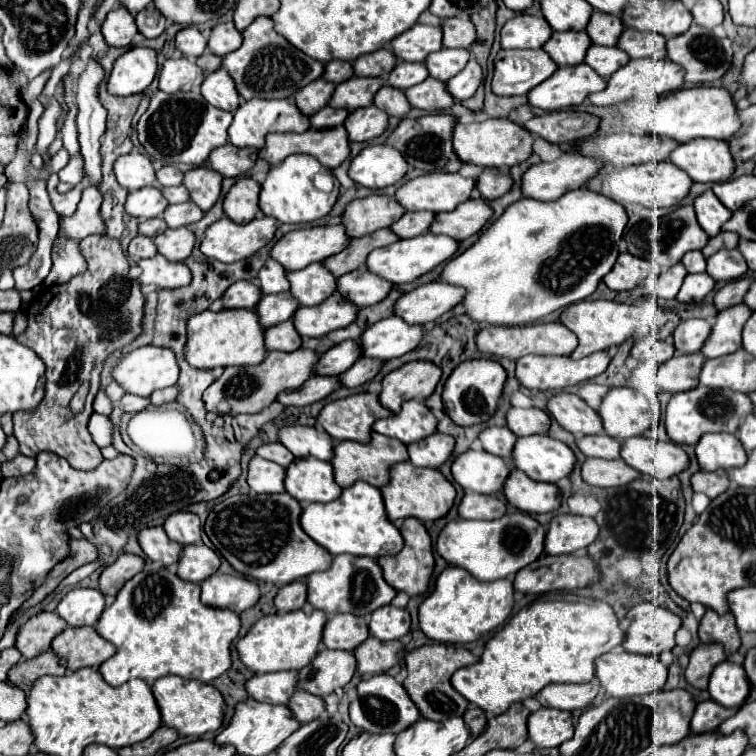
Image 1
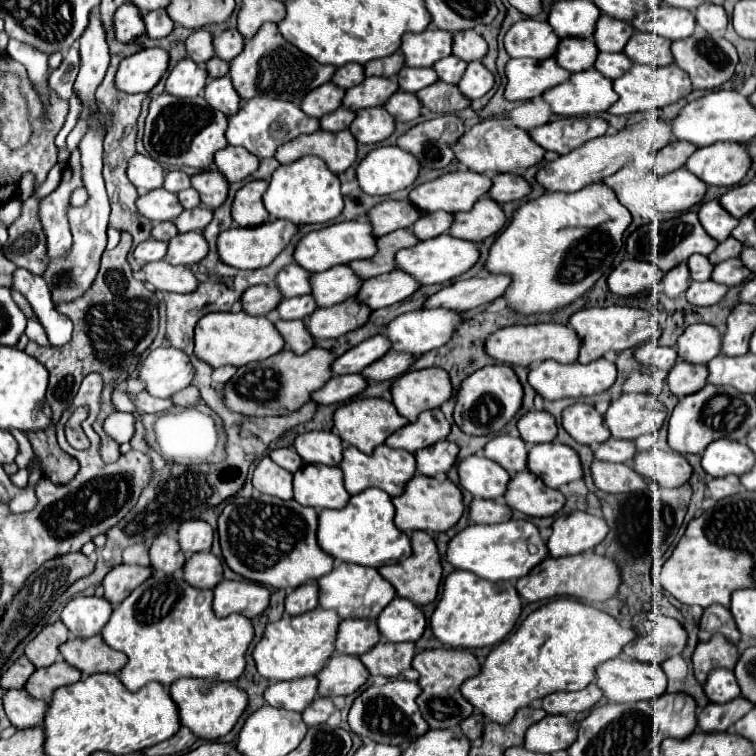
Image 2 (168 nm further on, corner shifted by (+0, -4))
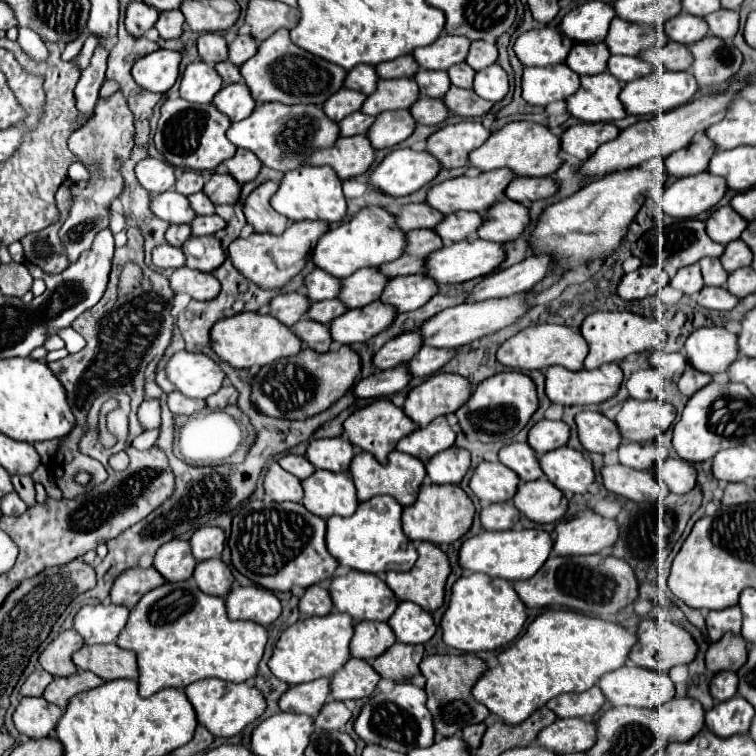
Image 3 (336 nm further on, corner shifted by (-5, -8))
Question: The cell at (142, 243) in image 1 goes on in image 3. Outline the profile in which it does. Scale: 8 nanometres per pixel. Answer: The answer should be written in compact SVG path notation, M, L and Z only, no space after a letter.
M162 244L162 246L156 246L152 250L152 264L166 270L166 268L180 268L184 266L186 258L182 254L180 248L174 248L170 244Z

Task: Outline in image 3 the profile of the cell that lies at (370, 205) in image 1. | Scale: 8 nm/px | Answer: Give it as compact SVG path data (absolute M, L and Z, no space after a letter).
M406 204L394 216L402 232L410 232L416 228L434 228L444 218L440 212L436 212L428 204Z

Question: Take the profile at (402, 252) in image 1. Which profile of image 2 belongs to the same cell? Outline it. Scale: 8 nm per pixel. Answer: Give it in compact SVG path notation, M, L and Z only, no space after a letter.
M441 234L431 240L423 240L411 248L397 252L397 268L411 274L419 284L443 284L449 282L463 272L467 272L471 266L475 266L479 260L479 248L475 242L467 242L461 238L453 238L449 234Z

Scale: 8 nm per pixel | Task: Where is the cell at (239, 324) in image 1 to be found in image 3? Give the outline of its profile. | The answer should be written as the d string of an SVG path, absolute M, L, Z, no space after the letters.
M240 312L238 316L218 320L210 330L210 344L218 358L232 368L250 368L250 366L264 366L278 358L294 356L302 350L302 342L298 336L292 334L288 326L272 318L270 314L258 312Z

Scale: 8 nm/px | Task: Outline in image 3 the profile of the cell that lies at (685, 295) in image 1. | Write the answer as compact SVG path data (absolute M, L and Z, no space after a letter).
M704 286L698 294L698 304L708 310L732 310L738 304L738 298L732 296L726 288Z

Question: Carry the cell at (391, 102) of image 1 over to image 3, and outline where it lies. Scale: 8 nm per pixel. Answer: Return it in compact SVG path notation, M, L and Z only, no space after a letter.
M418 98L410 106L410 114L416 120L416 124L440 124L448 116L448 108L442 100L436 98Z

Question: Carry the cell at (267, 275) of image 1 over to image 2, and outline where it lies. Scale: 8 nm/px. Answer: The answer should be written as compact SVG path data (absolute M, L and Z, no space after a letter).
M291 264L283 272L277 274L277 286L279 286L283 298L309 294L311 292L309 280L311 280L311 272L301 268L299 264Z

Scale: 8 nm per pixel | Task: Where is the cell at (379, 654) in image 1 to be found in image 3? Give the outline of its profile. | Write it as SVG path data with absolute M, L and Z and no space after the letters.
M396 642L372 662L372 668L382 678L402 682L402 680L410 680L412 676L416 676L420 672L418 664L420 664L422 656L424 656L424 646L422 644L412 646L412 644Z

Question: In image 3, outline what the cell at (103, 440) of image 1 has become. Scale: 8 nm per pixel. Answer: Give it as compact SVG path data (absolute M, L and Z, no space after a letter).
M144 400L138 408L138 420L144 430L154 430L160 426L160 402Z

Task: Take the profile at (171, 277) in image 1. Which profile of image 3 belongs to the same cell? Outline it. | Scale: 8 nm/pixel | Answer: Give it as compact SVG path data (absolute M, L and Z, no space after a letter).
M188 266L174 270L168 280L174 292L188 292L194 300L212 300L214 294L220 292L220 284L212 274L204 274Z

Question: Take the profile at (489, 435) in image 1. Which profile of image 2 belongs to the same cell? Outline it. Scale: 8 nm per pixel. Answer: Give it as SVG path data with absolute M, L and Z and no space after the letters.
M501 434L485 446L485 456L501 464L511 476L527 468L527 446L521 438Z

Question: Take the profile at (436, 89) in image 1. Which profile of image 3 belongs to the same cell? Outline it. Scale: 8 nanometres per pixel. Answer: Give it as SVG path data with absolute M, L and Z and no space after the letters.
M452 86L442 98L442 102L452 114L466 116L466 118L484 116L492 108L492 102L482 100L474 90L462 90L458 86Z

